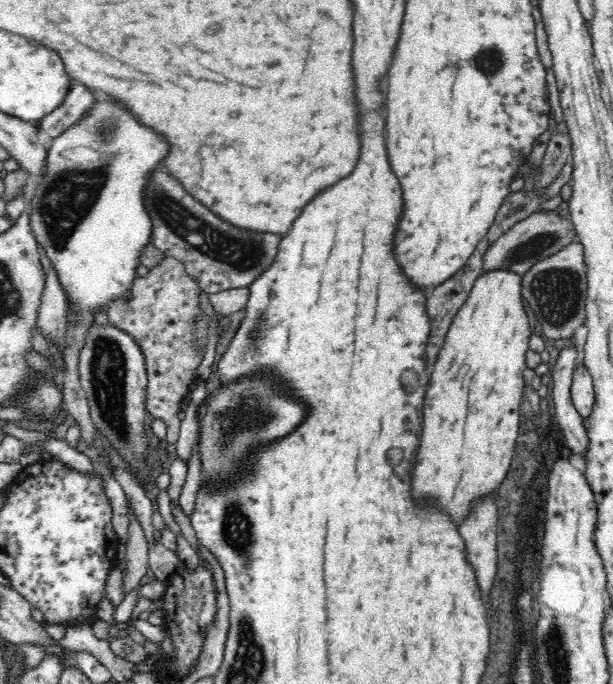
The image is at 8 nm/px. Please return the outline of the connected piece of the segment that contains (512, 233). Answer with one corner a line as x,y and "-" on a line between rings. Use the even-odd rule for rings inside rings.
536,212
525,220
514,224
506,230
494,244
492,244
484,257
482,257
482,274
506,269
508,272
523,276
530,267
548,256
556,255
562,248
568,247
572,242
578,242
576,230
569,217
564,218
556,212

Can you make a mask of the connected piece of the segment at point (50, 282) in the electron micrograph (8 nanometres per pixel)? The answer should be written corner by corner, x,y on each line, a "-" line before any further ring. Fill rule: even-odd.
54,268
46,275
40,306
36,313
37,324
43,337
53,338
59,344
64,344
67,328
66,297
62,293

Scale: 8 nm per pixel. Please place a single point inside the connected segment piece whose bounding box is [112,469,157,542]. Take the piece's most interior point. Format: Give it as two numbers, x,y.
140,505

